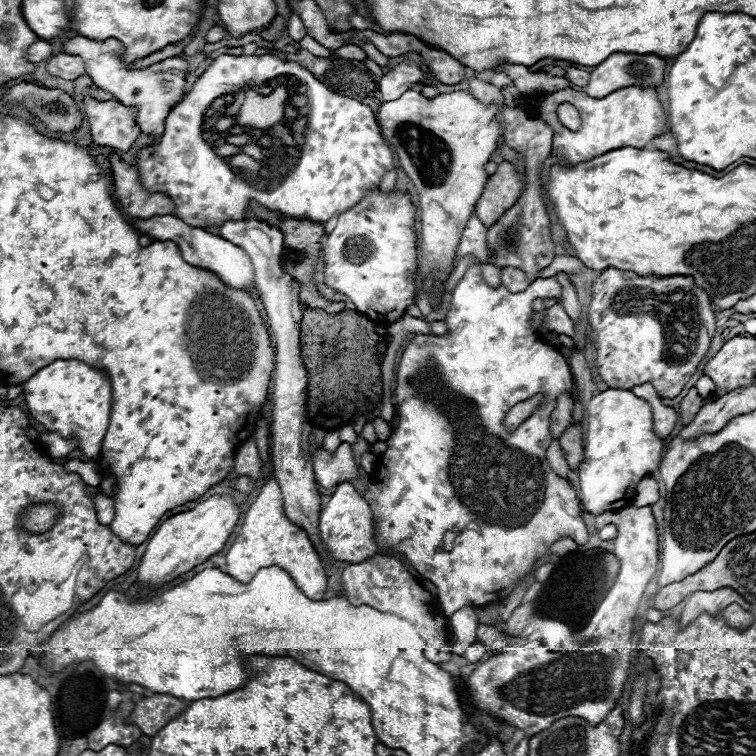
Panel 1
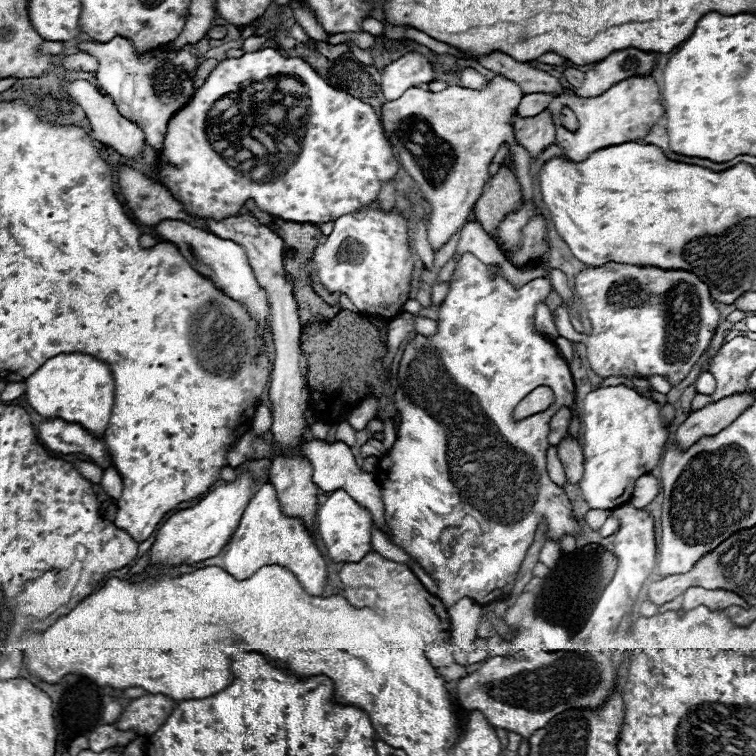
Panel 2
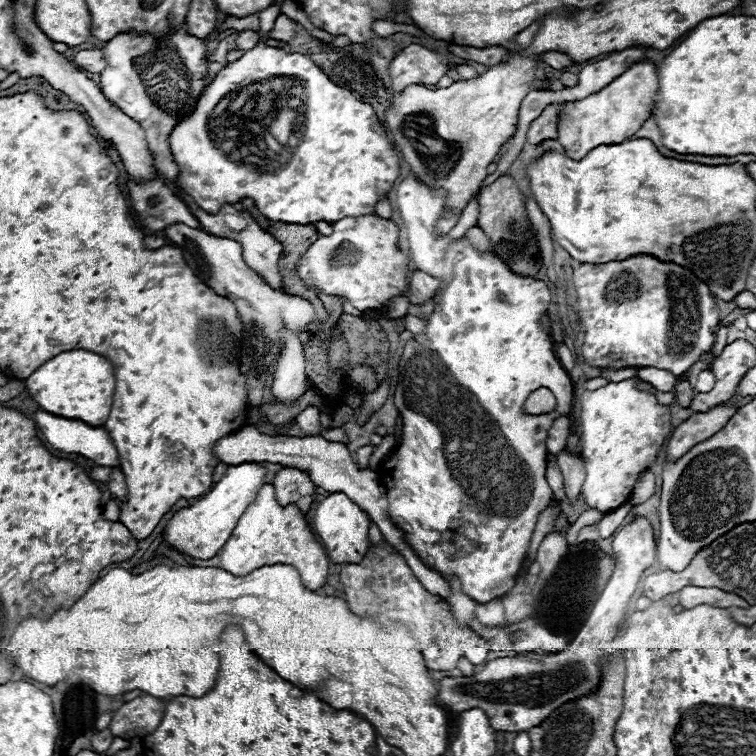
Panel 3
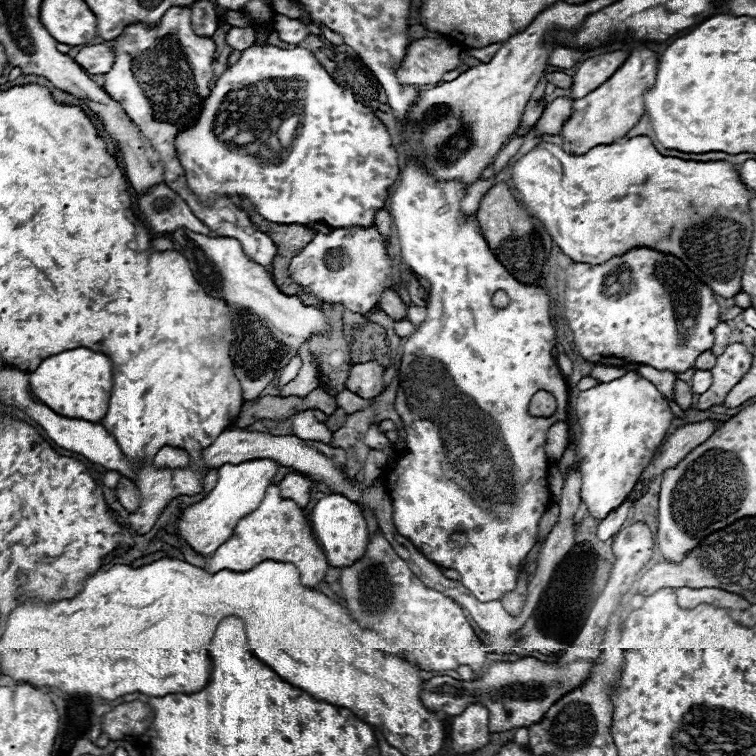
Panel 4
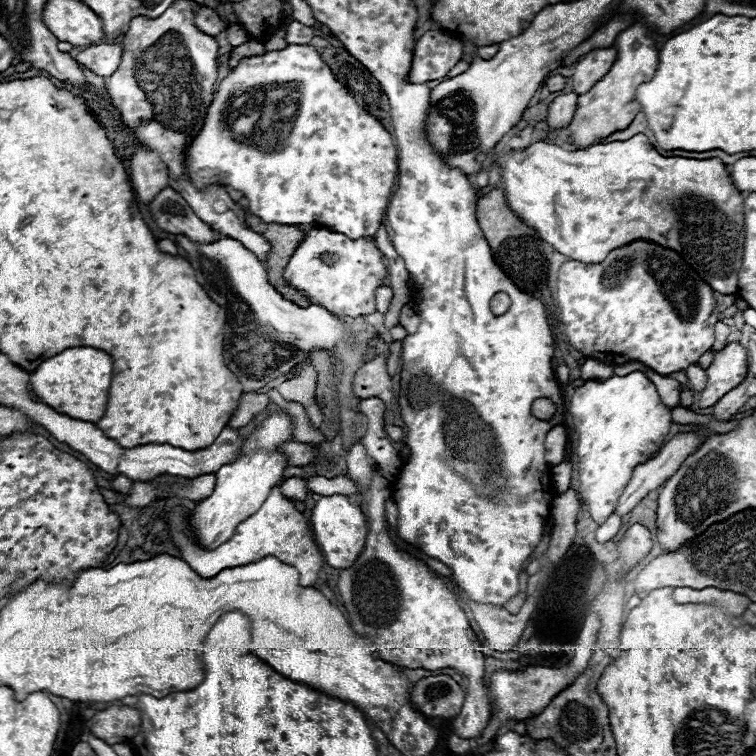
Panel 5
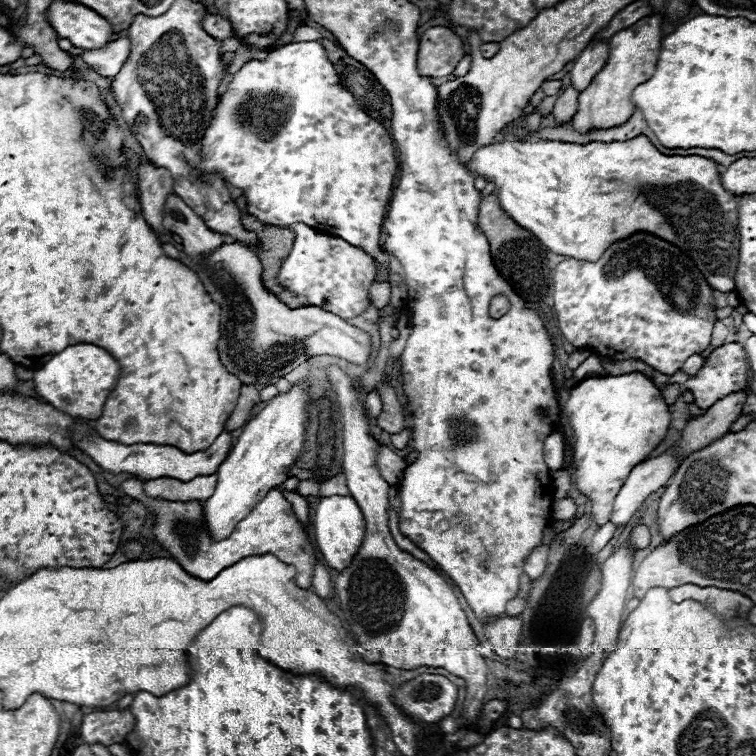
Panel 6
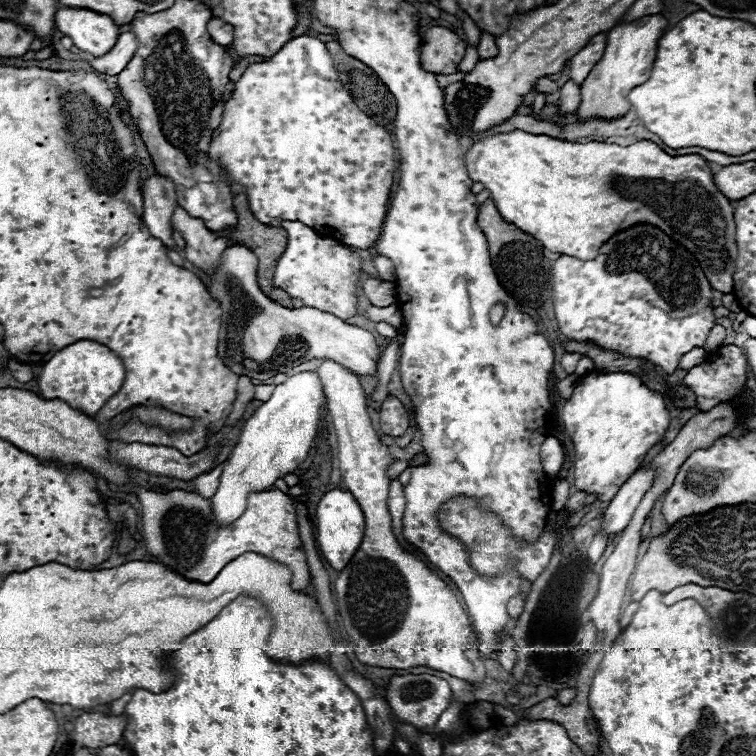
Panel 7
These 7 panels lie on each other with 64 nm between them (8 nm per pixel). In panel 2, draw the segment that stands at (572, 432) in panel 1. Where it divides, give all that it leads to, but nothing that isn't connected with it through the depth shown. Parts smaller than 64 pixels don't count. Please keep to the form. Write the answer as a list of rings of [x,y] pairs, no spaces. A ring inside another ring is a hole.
[[[564,438],[558,444],[558,458],[564,466],[566,480],[570,484],[580,484],[582,474],[584,474],[584,456],[582,456],[582,446],[578,444],[576,438]]]

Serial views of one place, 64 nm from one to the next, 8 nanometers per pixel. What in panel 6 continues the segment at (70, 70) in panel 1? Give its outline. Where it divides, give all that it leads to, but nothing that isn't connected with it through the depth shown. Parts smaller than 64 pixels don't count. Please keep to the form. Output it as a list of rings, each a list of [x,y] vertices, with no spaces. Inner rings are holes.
[[[124,36],[110,42],[106,48],[86,50],[82,54],[82,60],[102,76],[116,76],[122,70],[126,58],[130,56],[130,48],[132,48],[132,42]]]

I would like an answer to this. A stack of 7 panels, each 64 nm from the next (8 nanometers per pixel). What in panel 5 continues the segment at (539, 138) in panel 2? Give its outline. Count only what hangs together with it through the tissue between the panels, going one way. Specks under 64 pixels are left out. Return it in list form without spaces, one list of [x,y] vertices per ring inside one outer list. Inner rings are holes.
[[[566,92],[566,94],[560,94],[548,108],[548,124],[552,128],[564,128],[570,124],[572,116],[574,116],[574,110],[576,110],[576,94],[574,92]]]

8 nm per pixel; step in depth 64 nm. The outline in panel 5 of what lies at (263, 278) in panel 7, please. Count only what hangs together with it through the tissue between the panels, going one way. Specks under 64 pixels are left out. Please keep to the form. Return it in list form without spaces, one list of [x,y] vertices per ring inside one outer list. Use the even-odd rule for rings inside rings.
[[[246,198],[238,200],[240,208],[244,210],[244,218],[246,218],[246,226],[258,234],[262,234],[268,242],[270,242],[270,254],[266,256],[266,272],[268,272],[268,282],[284,296],[290,298],[290,302],[298,304],[298,306],[308,306],[310,302],[294,288],[286,286],[282,272],[284,266],[288,264],[290,256],[294,254],[296,246],[304,240],[304,232],[296,226],[278,226],[278,224],[264,224],[264,222],[256,222],[260,220],[258,216],[254,216],[252,212],[248,212],[248,204]]]

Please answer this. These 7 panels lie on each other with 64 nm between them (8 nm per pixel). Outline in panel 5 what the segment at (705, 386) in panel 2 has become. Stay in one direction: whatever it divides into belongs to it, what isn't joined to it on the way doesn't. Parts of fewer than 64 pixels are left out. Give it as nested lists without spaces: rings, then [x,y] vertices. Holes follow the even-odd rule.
[[[698,362],[690,364],[684,372],[686,372],[686,376],[688,376],[688,380],[690,380],[690,384],[694,388],[702,388],[706,384],[706,372],[704,372],[704,368]]]

